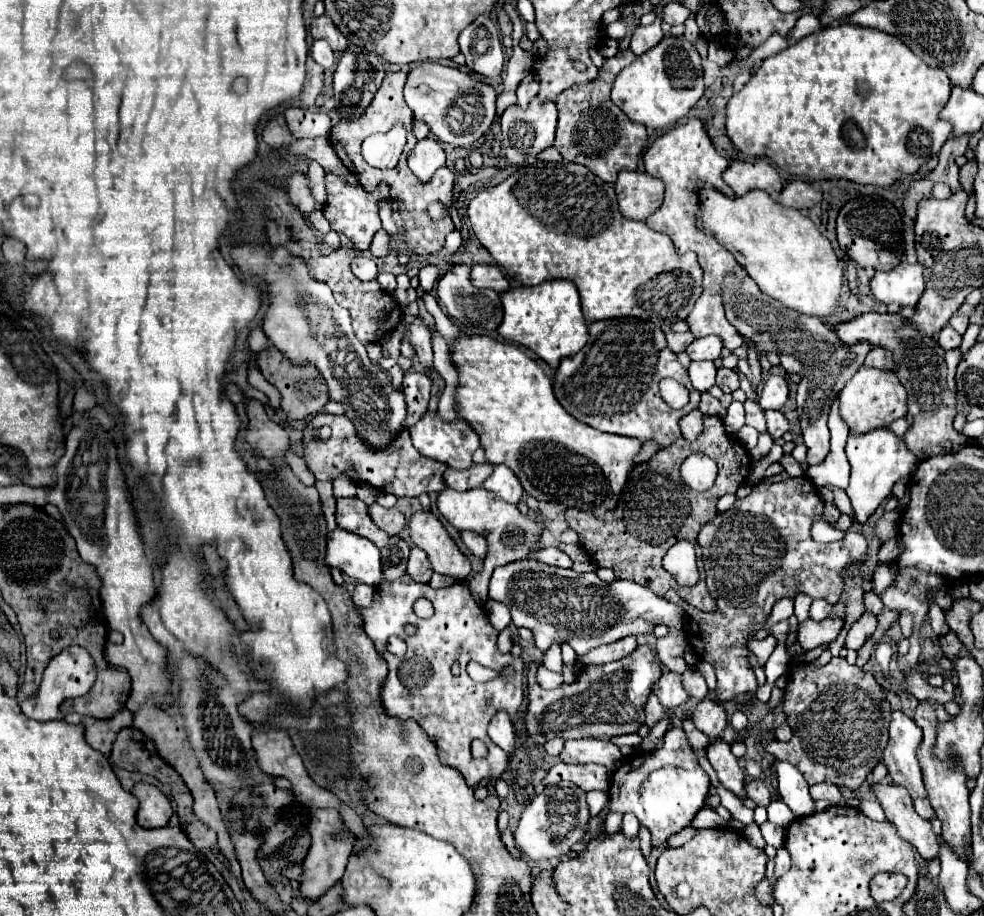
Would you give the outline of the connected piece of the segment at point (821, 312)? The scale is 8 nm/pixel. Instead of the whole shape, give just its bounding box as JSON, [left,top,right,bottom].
[697,184,843,318]

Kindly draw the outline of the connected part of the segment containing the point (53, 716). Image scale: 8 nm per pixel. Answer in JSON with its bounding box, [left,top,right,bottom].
[21,646,97,722]

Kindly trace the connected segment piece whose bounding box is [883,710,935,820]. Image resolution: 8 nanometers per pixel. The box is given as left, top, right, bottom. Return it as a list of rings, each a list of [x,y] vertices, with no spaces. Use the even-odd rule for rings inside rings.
[[[895,710],[893,712],[893,722],[891,722],[891,728],[889,728],[889,744],[883,752],[883,762],[889,768],[891,780],[909,790],[909,794],[913,798],[915,812],[919,812],[925,820],[931,820],[931,818],[935,818],[935,810],[931,810],[931,804],[927,802],[927,792],[925,792],[925,784],[923,784],[923,778],[921,778],[921,768],[919,768],[919,762],[917,762],[917,756],[915,756],[915,752],[921,744],[921,738],[923,738],[921,728],[909,716]]]

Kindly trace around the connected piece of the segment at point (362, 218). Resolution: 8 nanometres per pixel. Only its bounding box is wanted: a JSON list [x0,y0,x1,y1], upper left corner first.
[323,170,391,252]

